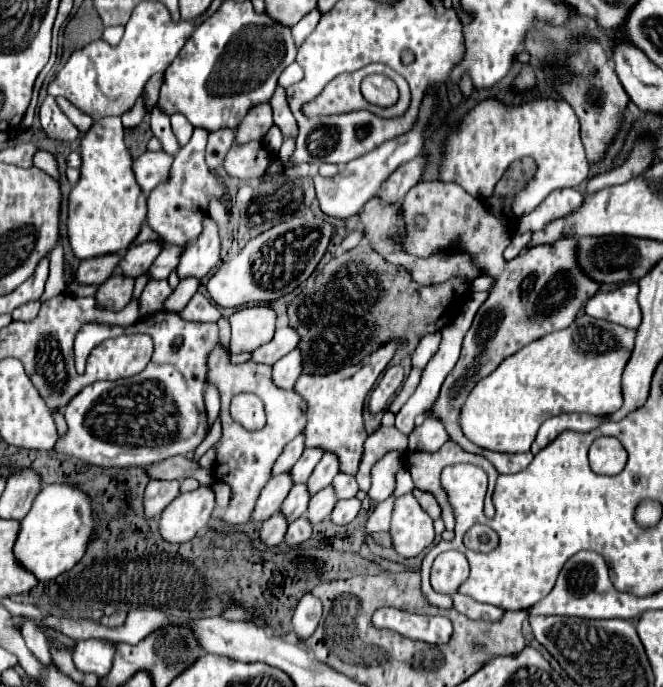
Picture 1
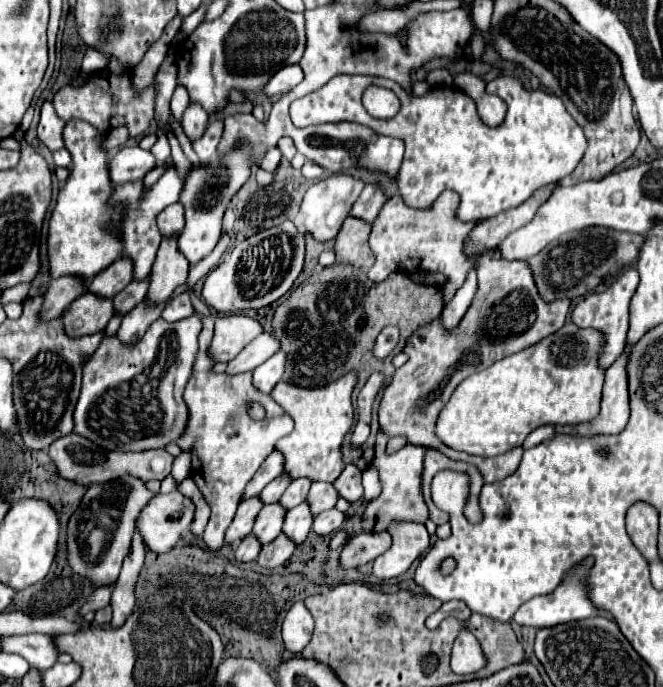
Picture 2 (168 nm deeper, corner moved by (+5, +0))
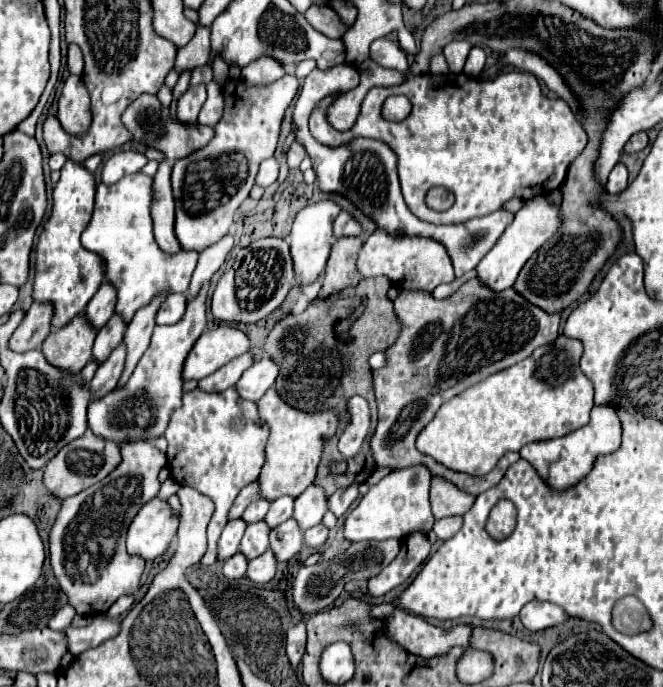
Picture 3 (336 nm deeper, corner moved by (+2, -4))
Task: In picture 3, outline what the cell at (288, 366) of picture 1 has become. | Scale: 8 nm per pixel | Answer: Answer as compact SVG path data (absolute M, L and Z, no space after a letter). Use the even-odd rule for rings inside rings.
M264 357L256 361L248 371L244 371L240 383L236 383L236 389L240 391L240 397L258 401L274 385L278 373L280 367L270 357Z

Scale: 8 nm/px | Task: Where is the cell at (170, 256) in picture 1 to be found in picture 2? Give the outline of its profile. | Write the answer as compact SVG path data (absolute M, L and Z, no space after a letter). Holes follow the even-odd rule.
M131 281L117 297L113 297L113 309L119 315L127 315L135 305L145 299L149 283L147 281Z

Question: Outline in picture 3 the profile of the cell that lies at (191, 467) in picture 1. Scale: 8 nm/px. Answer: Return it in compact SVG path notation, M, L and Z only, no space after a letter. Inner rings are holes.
M86 431L80 439L74 439L64 449L60 449L58 455L44 467L44 485L56 497L66 499L108 477L118 465L120 465L120 447L116 443L100 439L98 435L92 435L92 431Z

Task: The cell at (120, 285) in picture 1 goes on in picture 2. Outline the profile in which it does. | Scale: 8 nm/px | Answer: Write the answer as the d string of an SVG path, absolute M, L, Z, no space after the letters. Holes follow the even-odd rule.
M83 293L63 311L63 329L69 337L93 335L105 329L113 317L113 301L99 299L93 293Z

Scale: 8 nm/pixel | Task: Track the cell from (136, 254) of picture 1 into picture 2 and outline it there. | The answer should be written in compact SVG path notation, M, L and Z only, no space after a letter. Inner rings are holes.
M117 259L105 271L101 271L89 285L89 291L101 299L113 299L133 279L133 265L129 259Z

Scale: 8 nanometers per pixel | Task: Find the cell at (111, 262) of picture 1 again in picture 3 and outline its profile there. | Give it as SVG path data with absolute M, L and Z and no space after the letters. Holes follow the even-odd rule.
M34 303L28 309L20 327L10 337L10 349L16 353L24 353L40 347L52 329L52 313L52 303Z

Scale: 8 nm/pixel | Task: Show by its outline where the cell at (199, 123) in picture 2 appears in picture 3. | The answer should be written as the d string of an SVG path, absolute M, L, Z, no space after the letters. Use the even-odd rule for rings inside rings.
M204 85L190 87L178 101L178 119L182 123L196 123L204 101L206 101L206 87Z

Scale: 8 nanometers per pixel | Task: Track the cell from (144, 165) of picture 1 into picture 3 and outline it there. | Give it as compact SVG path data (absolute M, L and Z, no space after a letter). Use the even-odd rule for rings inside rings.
M120 151L120 153L114 153L114 155L104 163L102 181L104 181L106 185L114 185L114 183L118 183L124 175L138 173L140 167L144 167L146 163L148 163L148 159L144 157L144 153L138 153L138 151Z

